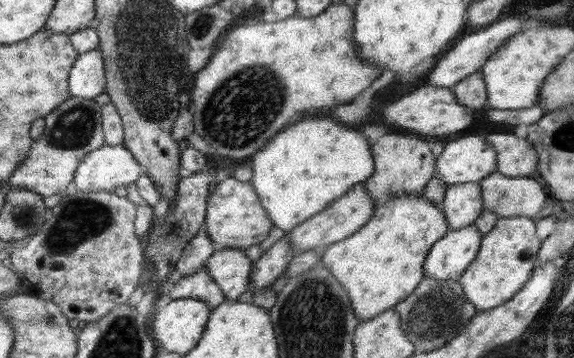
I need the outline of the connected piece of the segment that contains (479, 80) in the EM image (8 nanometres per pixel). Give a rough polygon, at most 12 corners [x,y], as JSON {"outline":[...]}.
{"outline":[[480,70],[457,82],[458,104],[476,114],[487,106]]}

